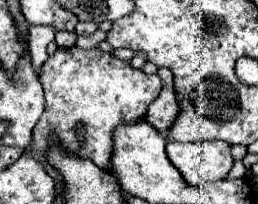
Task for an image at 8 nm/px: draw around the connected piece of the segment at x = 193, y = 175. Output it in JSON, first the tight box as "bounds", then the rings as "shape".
{"bounds":[167,140,233,186],"shape":[[[211,140],[211,142],[169,142],[167,144],[167,156],[173,162],[173,166],[183,174],[183,178],[191,186],[199,186],[201,182],[213,182],[213,180],[223,180],[231,166],[233,166],[233,156],[231,156],[231,146],[229,142],[223,140]]]}

